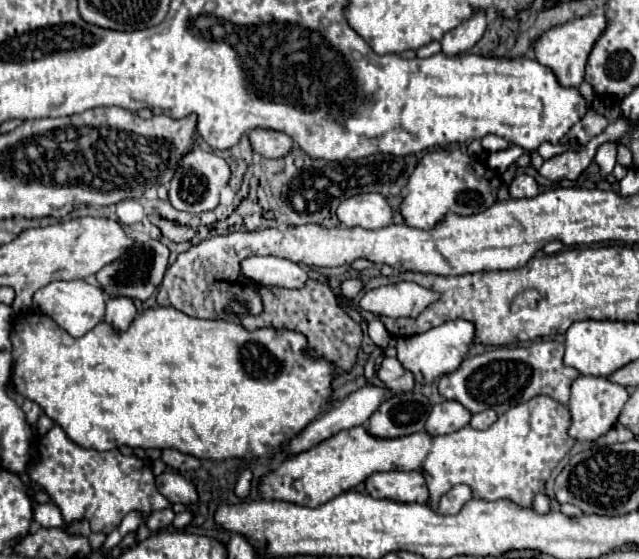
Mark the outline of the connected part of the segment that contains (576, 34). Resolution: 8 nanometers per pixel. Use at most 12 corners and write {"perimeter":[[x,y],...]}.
{"perimeter":[[605,16],[543,32],[535,60],[565,88],[579,88]]}

